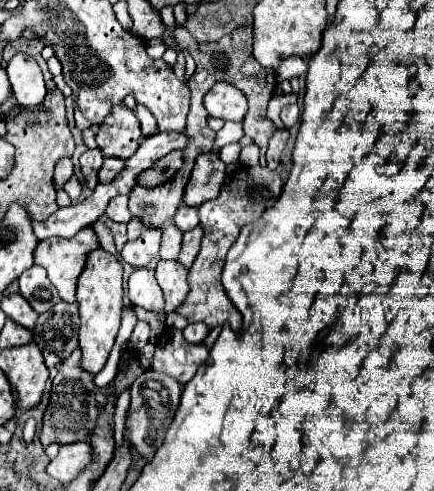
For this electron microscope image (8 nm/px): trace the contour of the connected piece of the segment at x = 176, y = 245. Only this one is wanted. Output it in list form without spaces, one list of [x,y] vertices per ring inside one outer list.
[[[168,224],[162,232],[162,240],[160,240],[160,258],[162,260],[176,260],[178,252],[180,252],[180,244],[182,244],[182,232],[178,228],[174,228],[174,224]]]

